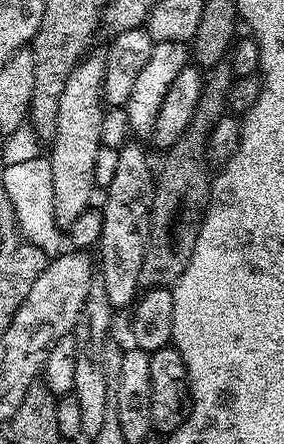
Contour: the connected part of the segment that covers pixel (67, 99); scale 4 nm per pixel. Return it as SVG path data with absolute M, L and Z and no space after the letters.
M86 54L77 68L67 77L63 94L59 97L59 118L55 120L55 133L51 140L53 148L47 151L51 165L54 190L54 221L61 229L68 229L79 213L90 210L95 181L95 155L101 146L103 117L103 81L105 80L105 55Z

